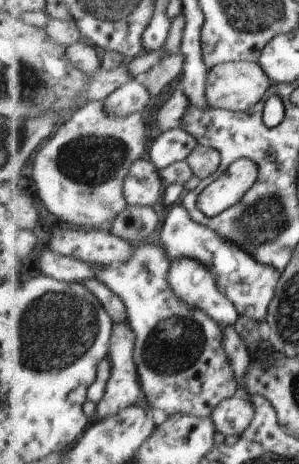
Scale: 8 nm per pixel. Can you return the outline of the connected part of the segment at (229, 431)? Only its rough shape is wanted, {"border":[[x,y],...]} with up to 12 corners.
{"border":[[244,388],[222,402],[212,418],[217,431],[242,436],[257,408]]}

